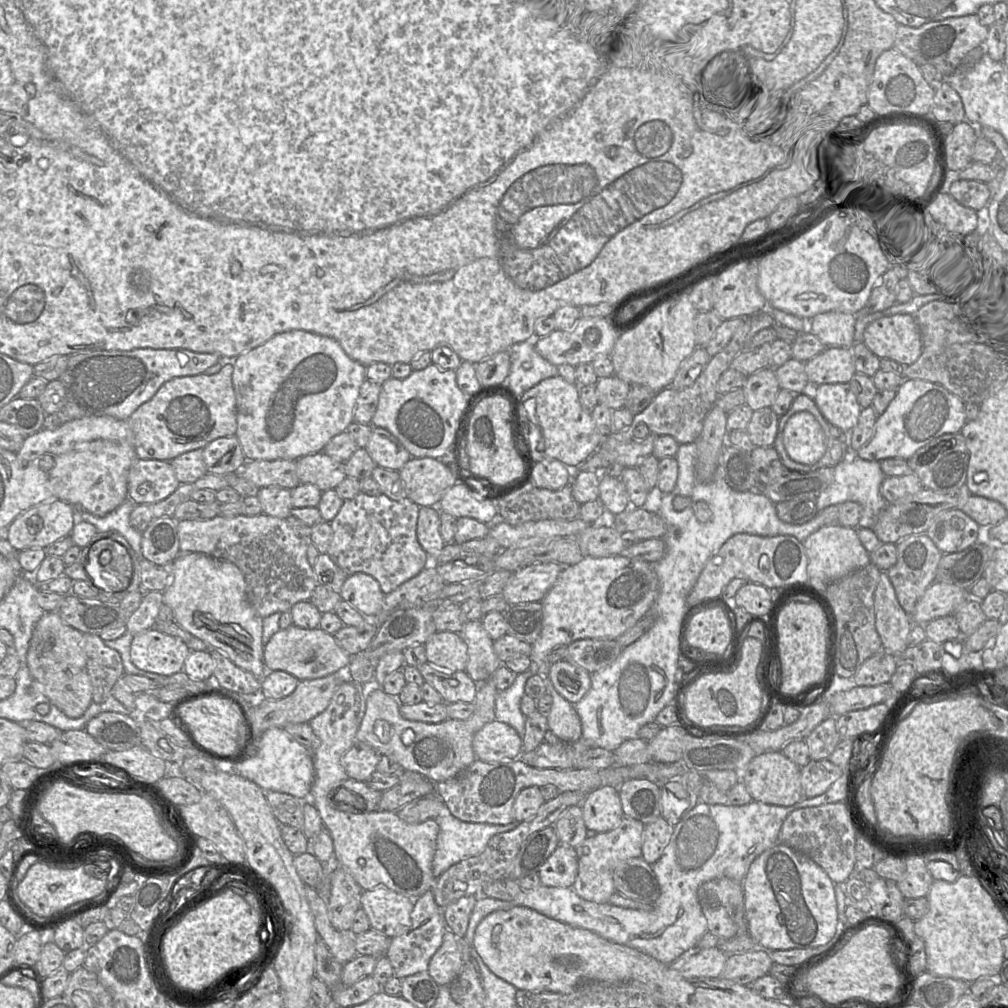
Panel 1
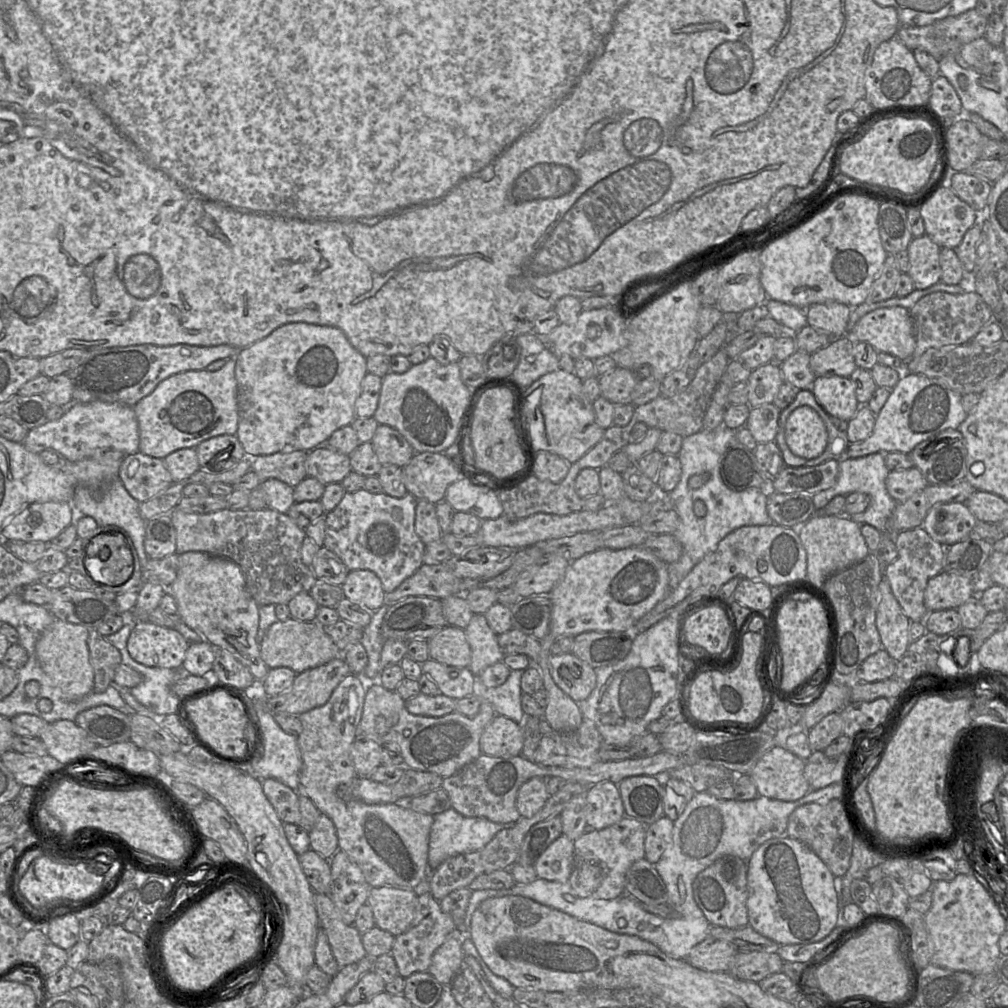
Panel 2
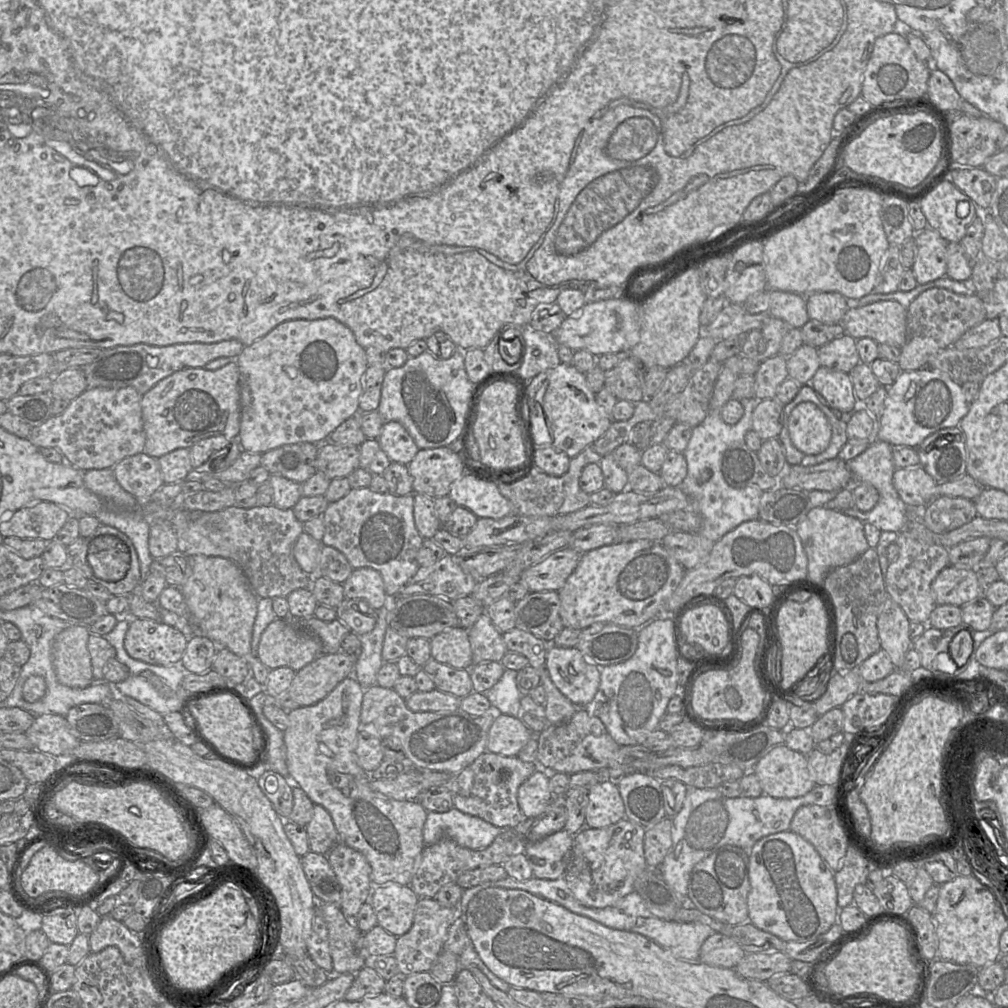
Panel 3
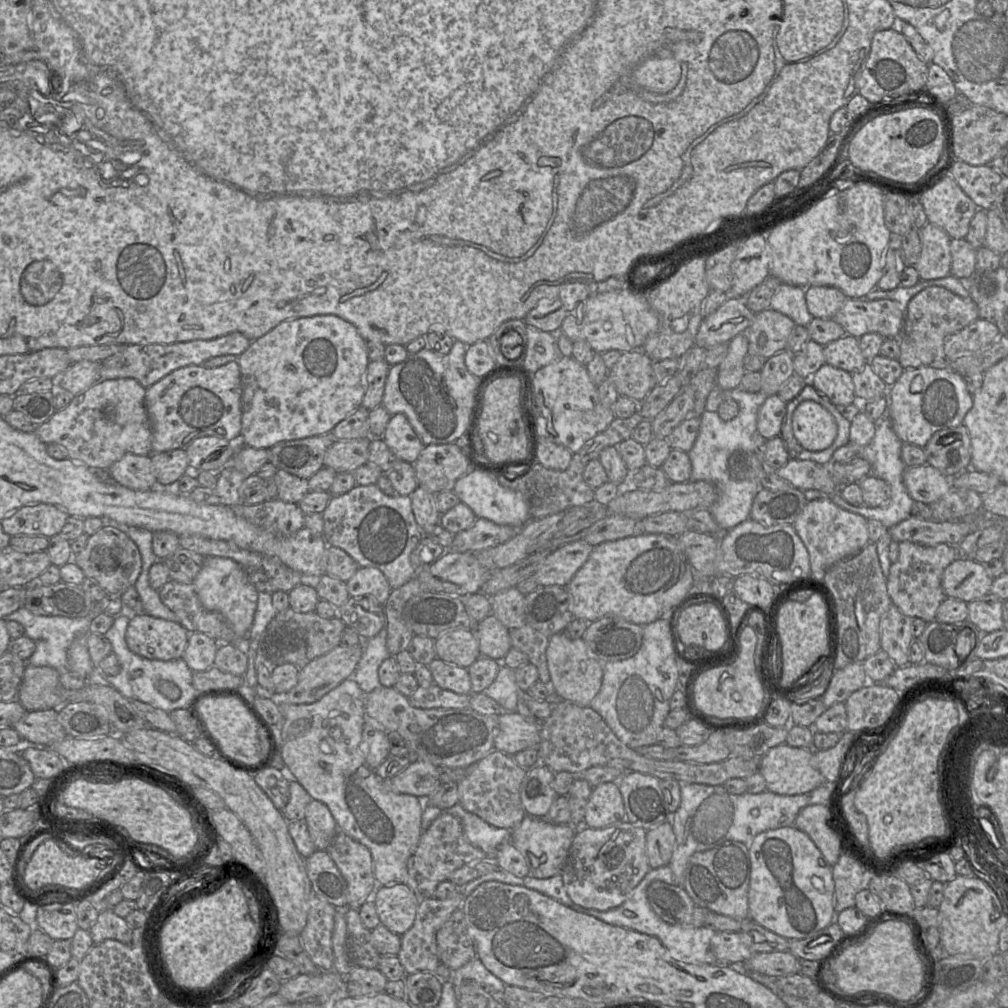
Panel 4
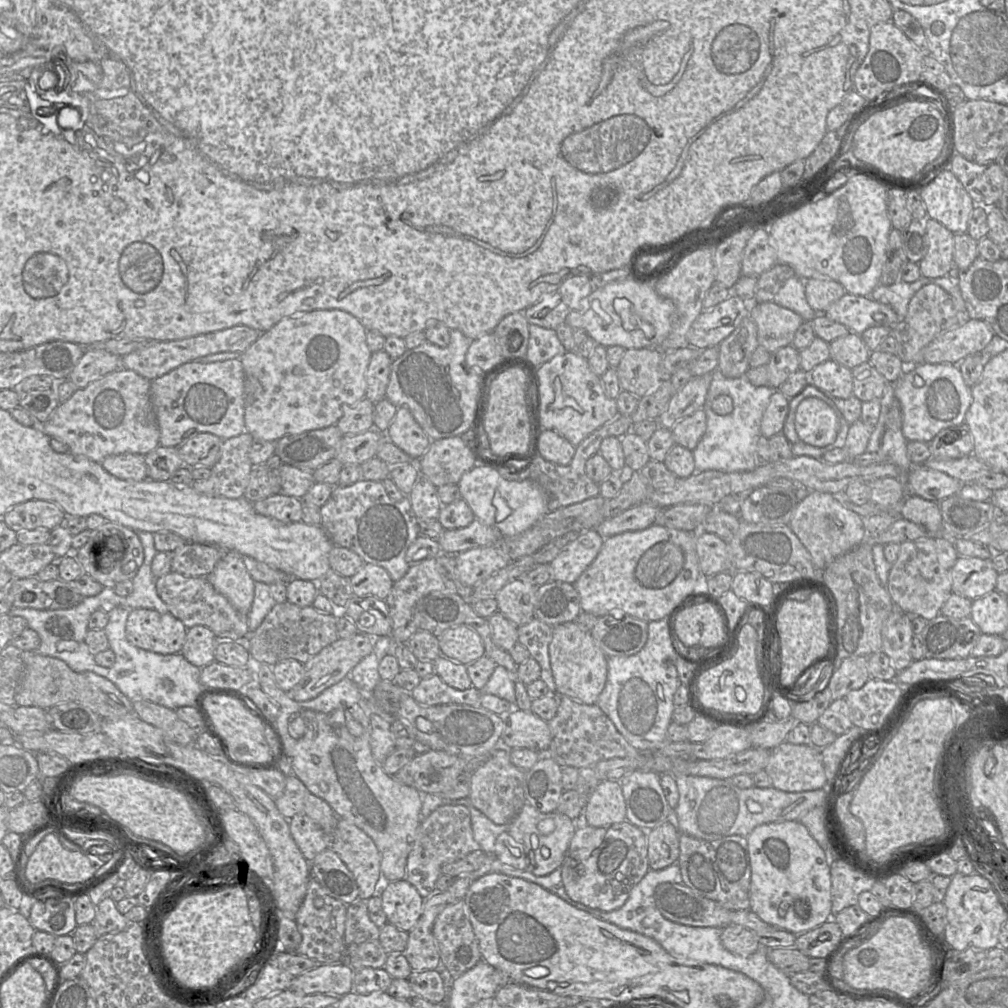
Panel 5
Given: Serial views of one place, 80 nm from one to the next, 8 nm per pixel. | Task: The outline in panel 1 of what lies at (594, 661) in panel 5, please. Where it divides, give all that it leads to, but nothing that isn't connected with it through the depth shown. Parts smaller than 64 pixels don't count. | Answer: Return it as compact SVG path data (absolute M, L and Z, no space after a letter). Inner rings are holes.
M566 659L551 664L548 675L555 690L573 705L583 698L591 686L591 674Z

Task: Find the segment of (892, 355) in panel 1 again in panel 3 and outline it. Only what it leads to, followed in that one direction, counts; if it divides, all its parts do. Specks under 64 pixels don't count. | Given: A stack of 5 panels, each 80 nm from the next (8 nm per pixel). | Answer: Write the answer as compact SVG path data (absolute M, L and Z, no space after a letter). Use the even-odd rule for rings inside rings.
M878 301L862 307L851 304L841 324L855 340L871 338L901 349L906 342L907 310L896 301Z

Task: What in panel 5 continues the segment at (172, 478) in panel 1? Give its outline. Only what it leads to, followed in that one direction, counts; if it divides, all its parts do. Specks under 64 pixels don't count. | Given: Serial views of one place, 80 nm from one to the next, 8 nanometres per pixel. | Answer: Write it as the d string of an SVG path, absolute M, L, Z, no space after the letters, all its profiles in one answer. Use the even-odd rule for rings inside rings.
M111 455L100 464L108 473L122 480L142 481L148 479L145 455Z

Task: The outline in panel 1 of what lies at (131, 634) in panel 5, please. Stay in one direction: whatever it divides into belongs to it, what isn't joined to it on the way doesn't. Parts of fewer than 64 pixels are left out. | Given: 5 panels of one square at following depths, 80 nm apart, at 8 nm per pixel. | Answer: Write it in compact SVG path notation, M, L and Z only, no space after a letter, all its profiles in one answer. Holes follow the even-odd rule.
M155 627L135 635L130 648L136 667L165 676L182 671L189 653L190 648L182 639Z

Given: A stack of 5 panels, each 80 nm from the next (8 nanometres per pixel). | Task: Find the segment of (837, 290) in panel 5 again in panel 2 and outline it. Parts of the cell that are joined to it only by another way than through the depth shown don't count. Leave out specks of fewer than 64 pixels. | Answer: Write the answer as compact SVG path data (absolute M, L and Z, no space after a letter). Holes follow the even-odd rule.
M835 301L810 305L805 309L807 323L819 332L835 337L847 335L852 308Z

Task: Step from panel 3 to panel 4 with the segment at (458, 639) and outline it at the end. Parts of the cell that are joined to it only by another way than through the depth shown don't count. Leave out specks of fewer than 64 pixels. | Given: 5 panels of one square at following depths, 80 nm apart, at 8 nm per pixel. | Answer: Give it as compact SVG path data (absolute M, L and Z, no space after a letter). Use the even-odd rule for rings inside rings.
M466 628L440 634L435 639L435 649L437 658L466 669L481 656L475 631Z

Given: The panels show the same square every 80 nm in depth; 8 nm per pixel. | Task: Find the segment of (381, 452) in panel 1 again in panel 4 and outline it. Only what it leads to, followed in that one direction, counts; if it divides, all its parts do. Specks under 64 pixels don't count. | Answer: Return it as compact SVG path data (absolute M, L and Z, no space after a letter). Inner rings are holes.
M402 413L391 416L381 438L399 460L412 464L425 446Z

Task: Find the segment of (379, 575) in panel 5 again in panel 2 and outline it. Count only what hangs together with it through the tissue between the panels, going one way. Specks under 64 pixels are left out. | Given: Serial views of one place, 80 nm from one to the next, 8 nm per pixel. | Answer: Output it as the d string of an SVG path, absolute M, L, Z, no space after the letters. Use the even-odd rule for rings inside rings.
M352 570L341 585L344 597L375 612L387 601L380 578L370 570Z

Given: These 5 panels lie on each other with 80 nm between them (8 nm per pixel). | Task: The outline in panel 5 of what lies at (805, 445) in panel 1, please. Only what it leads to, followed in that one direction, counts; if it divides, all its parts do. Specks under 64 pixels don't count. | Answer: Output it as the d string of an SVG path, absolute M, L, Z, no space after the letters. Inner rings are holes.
M808 397L797 407L795 429L802 442L821 448L836 440L839 419L833 408L823 400Z

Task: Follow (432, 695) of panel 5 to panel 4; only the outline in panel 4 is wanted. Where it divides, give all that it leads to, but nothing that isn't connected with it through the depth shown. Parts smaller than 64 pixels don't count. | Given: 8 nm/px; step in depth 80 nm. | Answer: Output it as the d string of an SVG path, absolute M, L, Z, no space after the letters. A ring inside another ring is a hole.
M433 683L429 687L419 686L408 697L409 703L415 708L467 708L471 695L457 694L450 690L440 688Z

